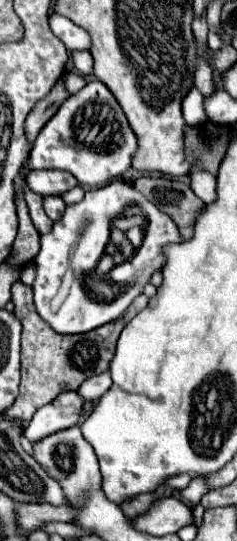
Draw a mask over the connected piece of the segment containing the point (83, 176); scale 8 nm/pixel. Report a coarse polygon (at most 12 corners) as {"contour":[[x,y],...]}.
{"contour":[[101,81],[47,121],[25,173],[81,187],[131,169],[137,141]]}

